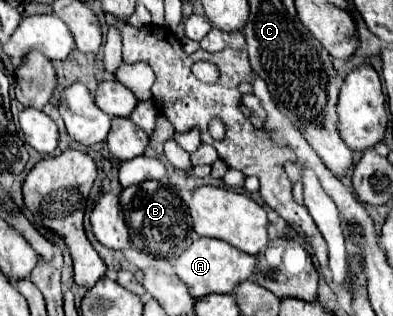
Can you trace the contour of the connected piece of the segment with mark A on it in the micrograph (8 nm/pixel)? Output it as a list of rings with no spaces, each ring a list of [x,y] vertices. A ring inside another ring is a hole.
[[[199,238],[195,240],[173,264],[175,274],[187,284],[193,298],[207,296],[211,292],[229,294],[241,280],[251,280],[255,272],[255,256],[249,256],[231,244],[225,244],[217,238]]]

